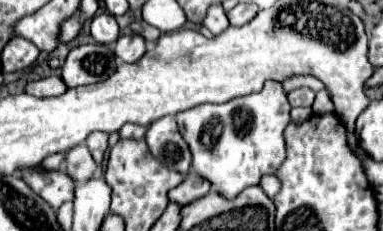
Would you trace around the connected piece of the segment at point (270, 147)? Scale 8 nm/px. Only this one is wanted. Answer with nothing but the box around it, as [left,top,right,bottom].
[175,80,291,200]

